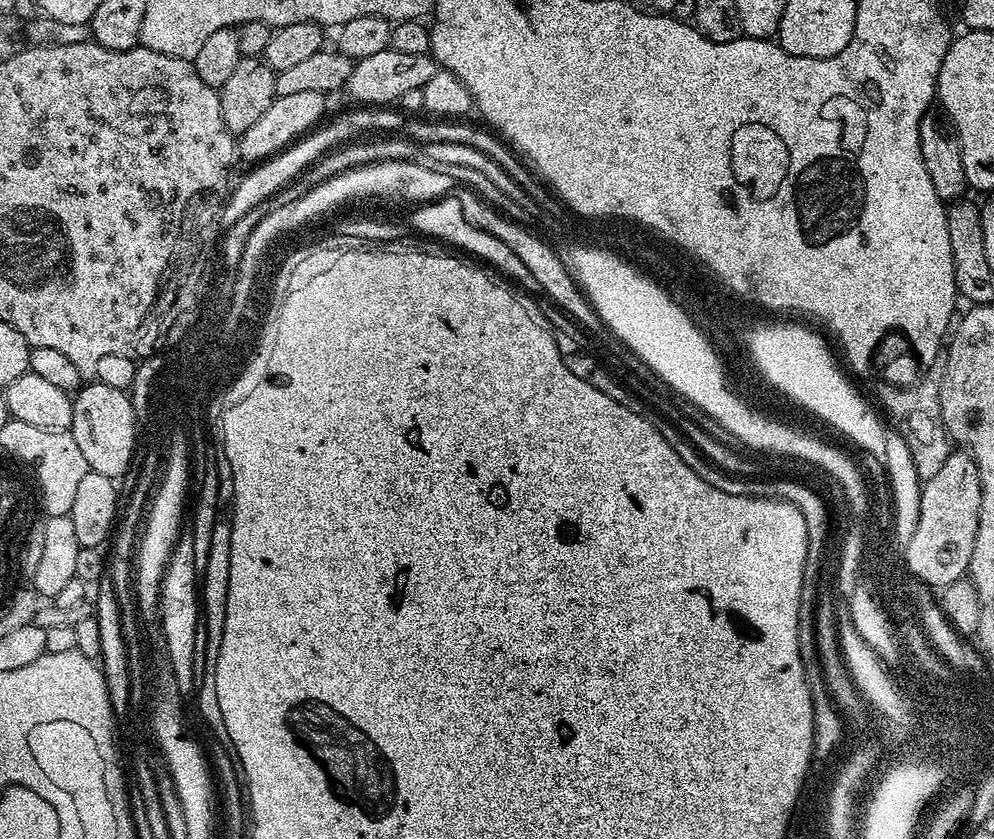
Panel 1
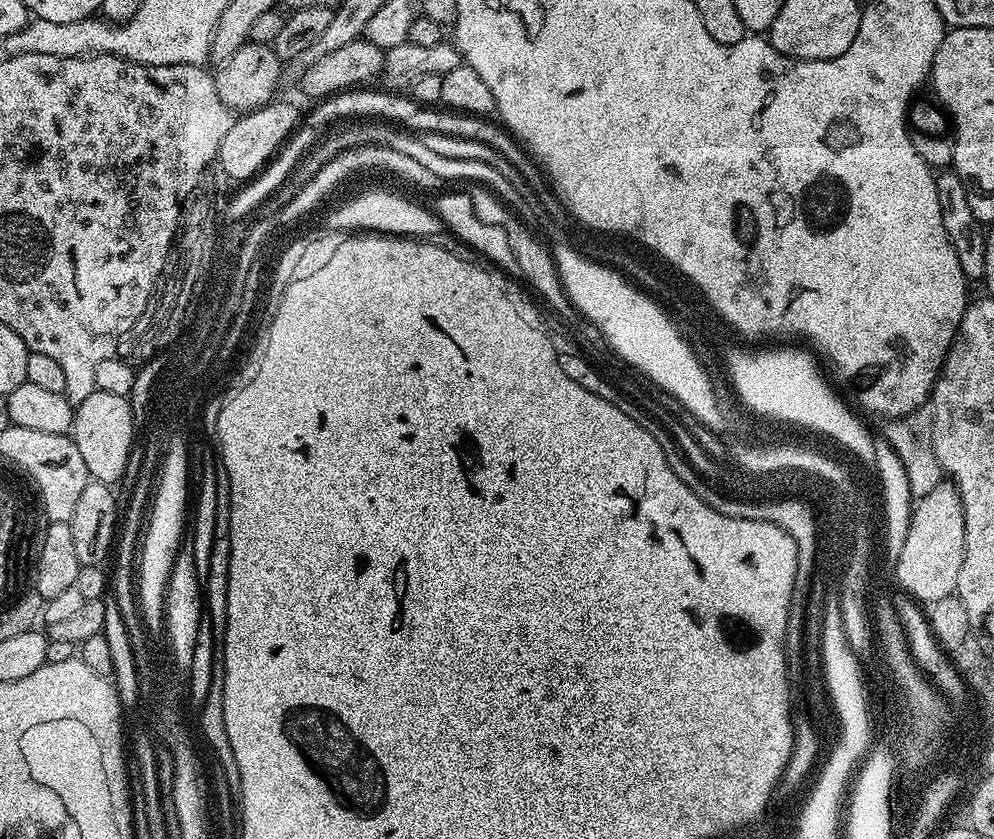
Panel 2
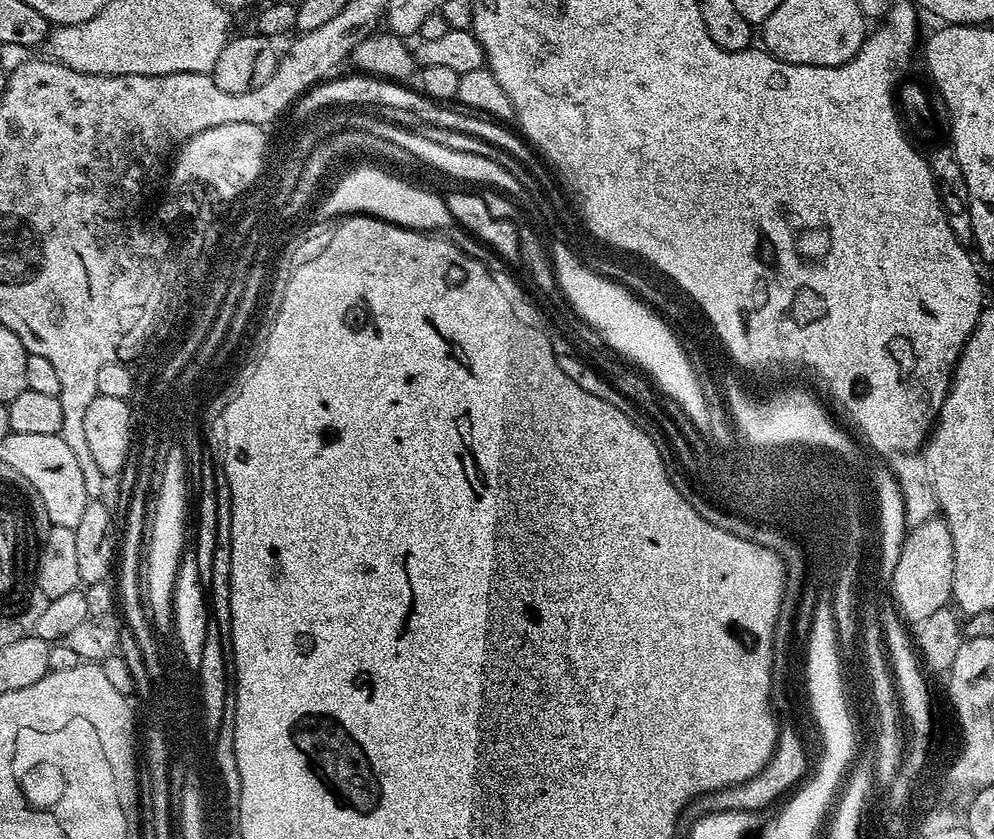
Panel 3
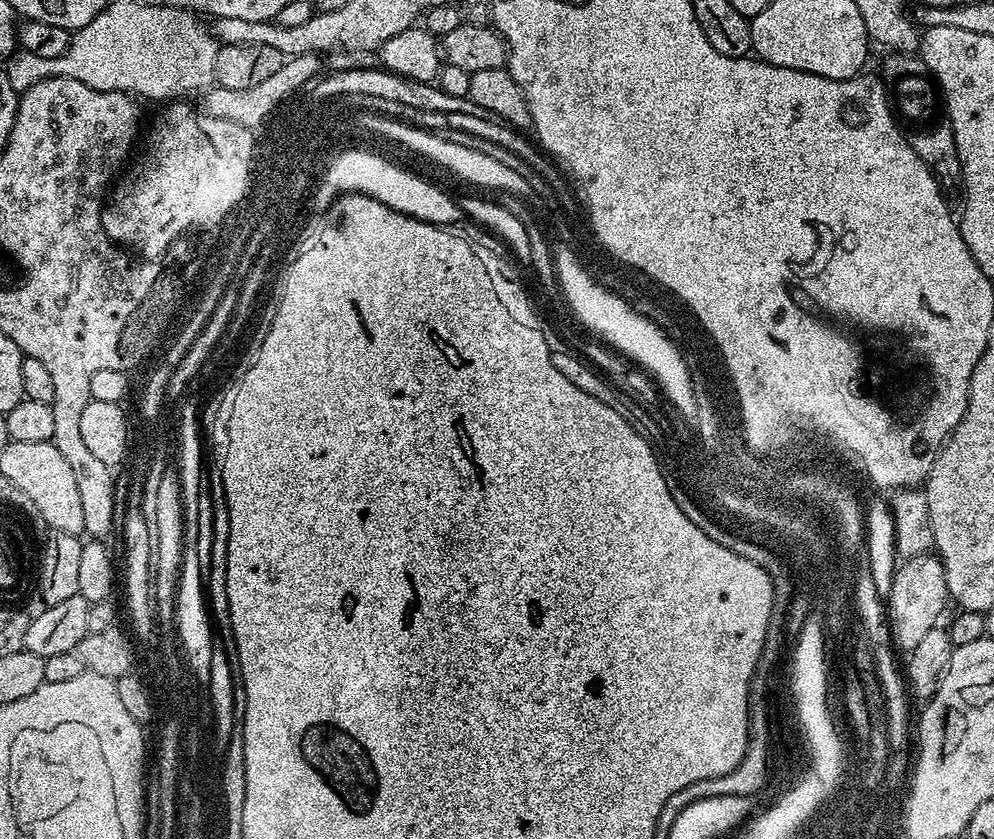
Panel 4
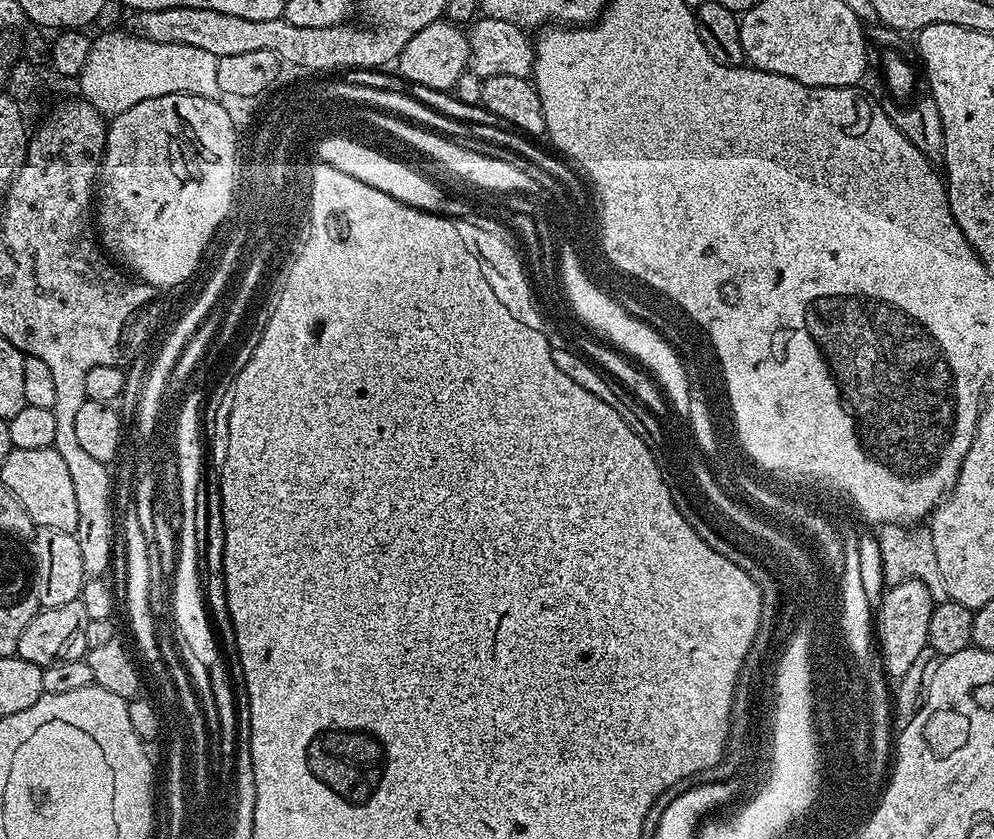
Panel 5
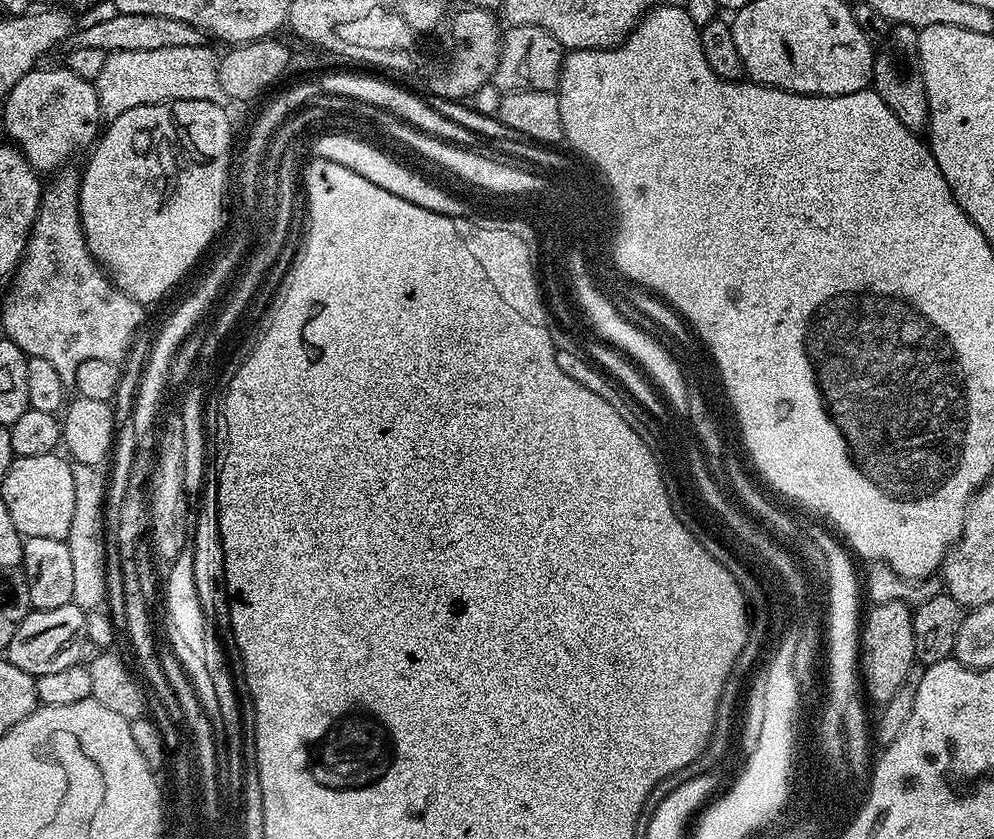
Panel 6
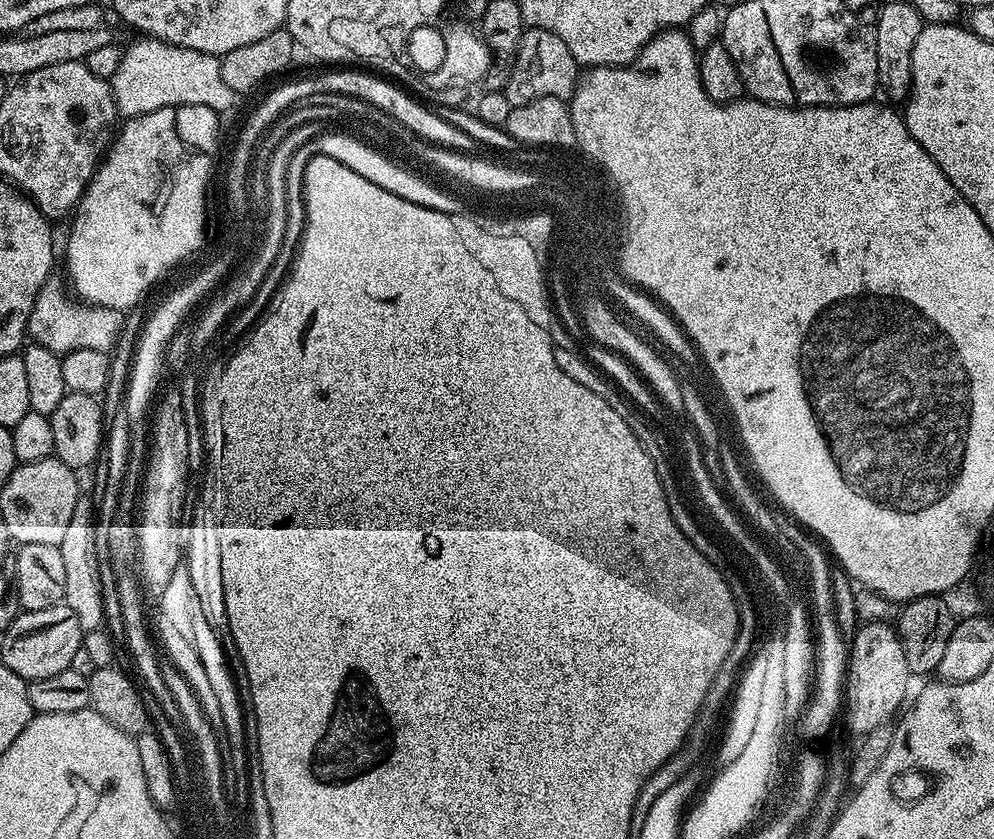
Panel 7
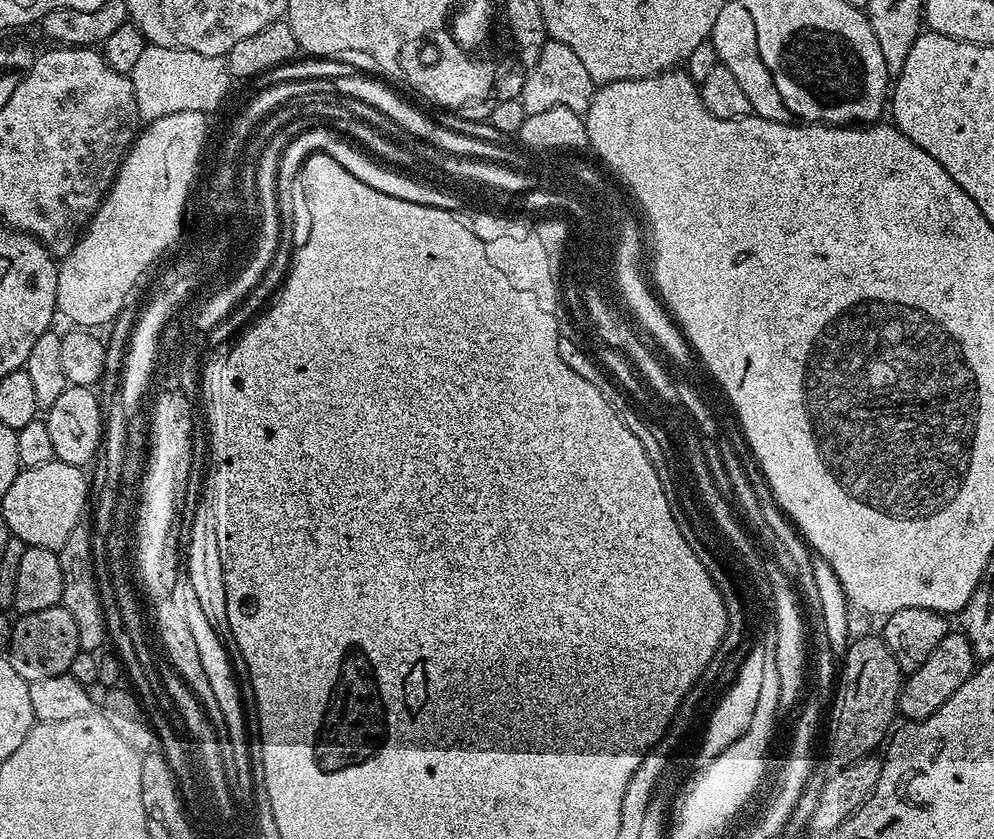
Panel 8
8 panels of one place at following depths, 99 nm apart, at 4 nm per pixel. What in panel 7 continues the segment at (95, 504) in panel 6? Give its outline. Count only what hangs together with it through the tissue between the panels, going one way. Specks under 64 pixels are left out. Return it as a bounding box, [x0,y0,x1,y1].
[59,498,105,632]

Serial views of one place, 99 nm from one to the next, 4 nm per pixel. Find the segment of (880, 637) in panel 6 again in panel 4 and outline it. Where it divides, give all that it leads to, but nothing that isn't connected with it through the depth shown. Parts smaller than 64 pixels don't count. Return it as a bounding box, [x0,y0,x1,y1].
[886,554,950,653]

